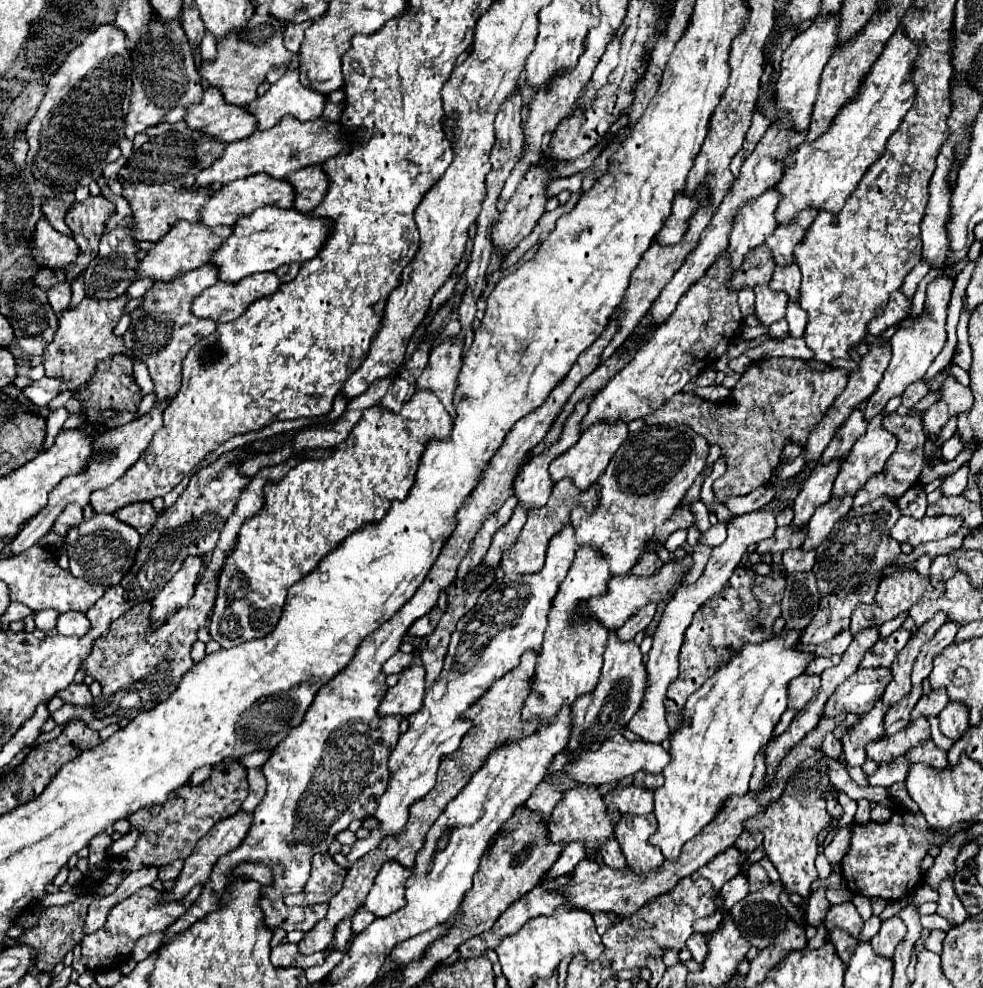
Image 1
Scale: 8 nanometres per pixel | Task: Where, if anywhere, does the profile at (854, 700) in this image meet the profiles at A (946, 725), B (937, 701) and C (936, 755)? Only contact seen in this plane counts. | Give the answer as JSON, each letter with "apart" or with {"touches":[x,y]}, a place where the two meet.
{"A":"apart","B":"apart","C":"apart"}

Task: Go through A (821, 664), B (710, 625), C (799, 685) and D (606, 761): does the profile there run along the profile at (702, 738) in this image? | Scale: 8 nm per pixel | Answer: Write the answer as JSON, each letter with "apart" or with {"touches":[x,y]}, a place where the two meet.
{"A":{"touches":[808,665]},"B":{"touches":[716,672]},"C":{"touches":[787,688]},"D":{"touches":[669,761]}}

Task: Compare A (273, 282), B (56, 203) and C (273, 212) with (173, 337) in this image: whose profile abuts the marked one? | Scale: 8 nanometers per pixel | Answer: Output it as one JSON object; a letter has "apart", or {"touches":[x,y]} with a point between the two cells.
{"A":{"touches":[197,296]},"B":"apart","C":{"touches":[218,269]}}

